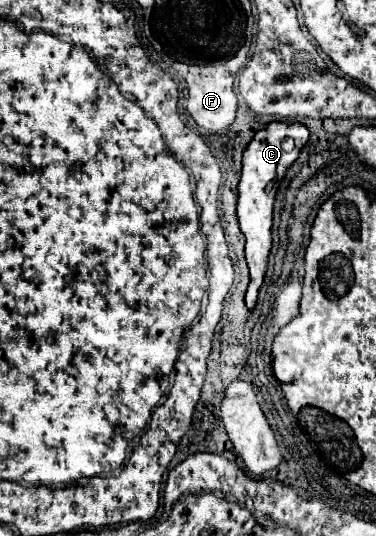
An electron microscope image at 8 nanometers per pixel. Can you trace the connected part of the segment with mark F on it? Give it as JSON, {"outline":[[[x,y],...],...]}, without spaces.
{"outline":[[[244,50],[244,52],[240,52],[234,58],[228,58],[224,62],[214,62],[214,64],[206,64],[206,66],[176,64],[178,74],[188,84],[188,92],[190,92],[188,112],[196,120],[196,124],[200,128],[206,128],[210,132],[222,134],[234,122],[236,108],[238,108],[238,100],[236,100],[236,94],[234,94],[234,76],[238,74],[238,70],[244,64],[244,60],[248,58],[248,50]]]}

